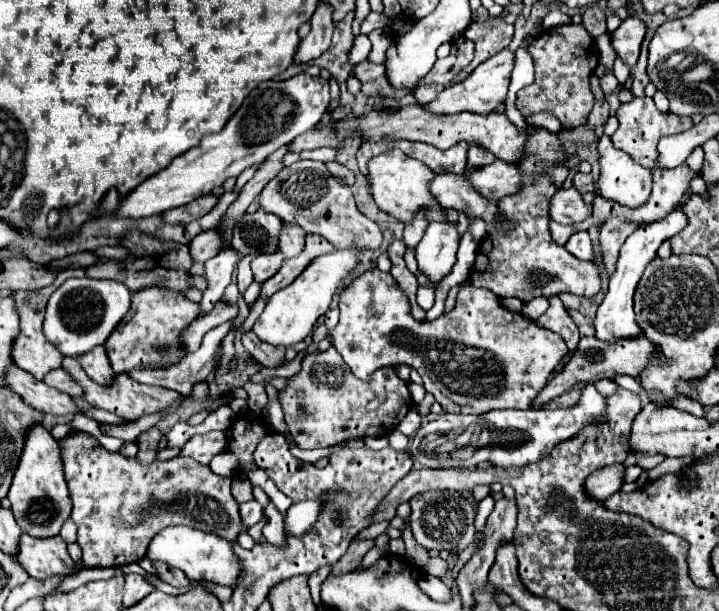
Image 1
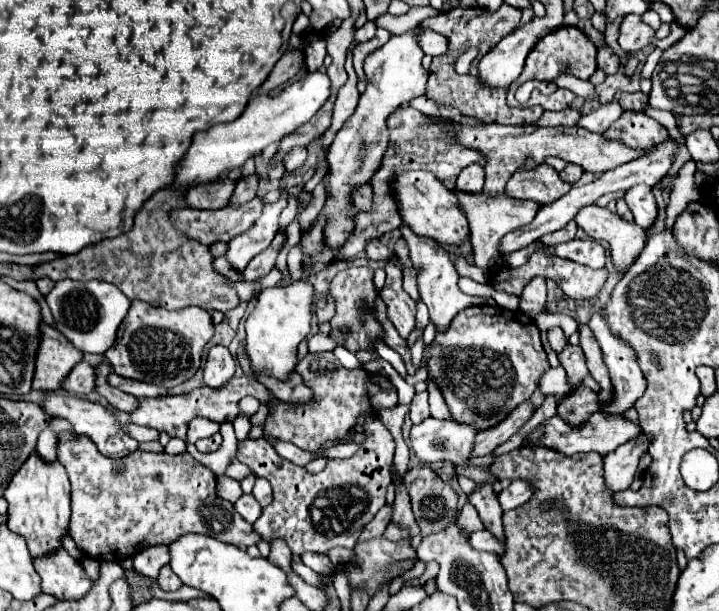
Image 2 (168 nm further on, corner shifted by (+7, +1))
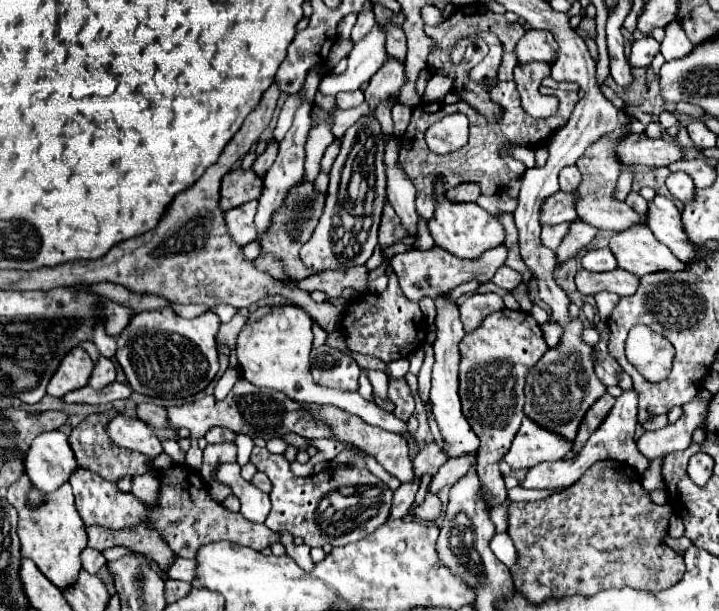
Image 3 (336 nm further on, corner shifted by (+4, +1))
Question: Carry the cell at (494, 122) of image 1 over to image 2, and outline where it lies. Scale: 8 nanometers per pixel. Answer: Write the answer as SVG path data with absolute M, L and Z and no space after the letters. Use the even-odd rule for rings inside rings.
M440 121L444 129L456 127L458 141L466 147L476 147L482 151L488 159L486 163L486 195L500 195L504 193L504 185L508 183L508 177L526 161L526 157L532 157L536 163L542 163L546 157L560 157L566 163L576 163L584 171L592 173L604 173L608 169L614 169L618 165L624 165L628 161L634 161L636 157L642 157L648 153L648 149L628 149L620 141L606 139L604 135L592 133L588 129L580 127L518 127L518 125L480 125L480 127L468 127L458 125L452 121Z

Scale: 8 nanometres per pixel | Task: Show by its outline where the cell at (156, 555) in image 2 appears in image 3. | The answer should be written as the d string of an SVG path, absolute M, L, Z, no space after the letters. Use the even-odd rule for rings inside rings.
M173 559L173 565L167 567L167 571L163 571L165 577L171 579L183 579L183 581L191 581L195 577L195 559Z

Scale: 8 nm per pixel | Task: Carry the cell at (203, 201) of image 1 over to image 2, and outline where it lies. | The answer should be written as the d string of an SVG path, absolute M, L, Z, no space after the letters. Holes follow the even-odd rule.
M210 181L208 185L198 185L190 189L186 195L188 207L192 209L222 209L228 205L228 197L232 197L232 189L236 187L236 181Z

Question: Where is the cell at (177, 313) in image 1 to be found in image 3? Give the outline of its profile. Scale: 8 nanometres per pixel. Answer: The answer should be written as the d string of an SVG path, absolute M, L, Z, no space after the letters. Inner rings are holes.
M171 307L135 313L117 337L117 363L137 393L159 399L191 397L203 391L219 371L215 343L219 325L221 321L213 311L195 319L183 319Z

